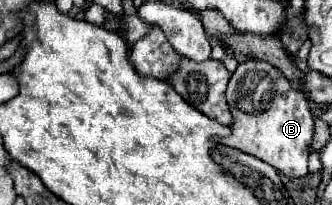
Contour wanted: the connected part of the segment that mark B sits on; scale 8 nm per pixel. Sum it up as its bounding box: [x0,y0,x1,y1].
[218,58,314,178]

